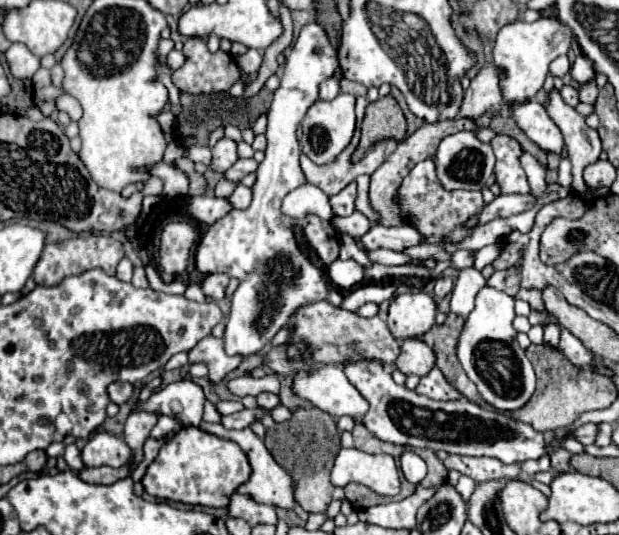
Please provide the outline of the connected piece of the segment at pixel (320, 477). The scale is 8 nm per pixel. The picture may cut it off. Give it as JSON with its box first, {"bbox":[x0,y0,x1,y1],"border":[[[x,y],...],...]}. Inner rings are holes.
{"bbox":[266,409,340,513],"border":[[[298,409],[288,423],[278,423],[266,433],[266,447],[272,457],[292,475],[296,483],[296,503],[308,513],[324,513],[332,501],[334,485],[330,483],[330,469],[340,451],[340,435],[336,431],[336,419],[320,409]]]}

